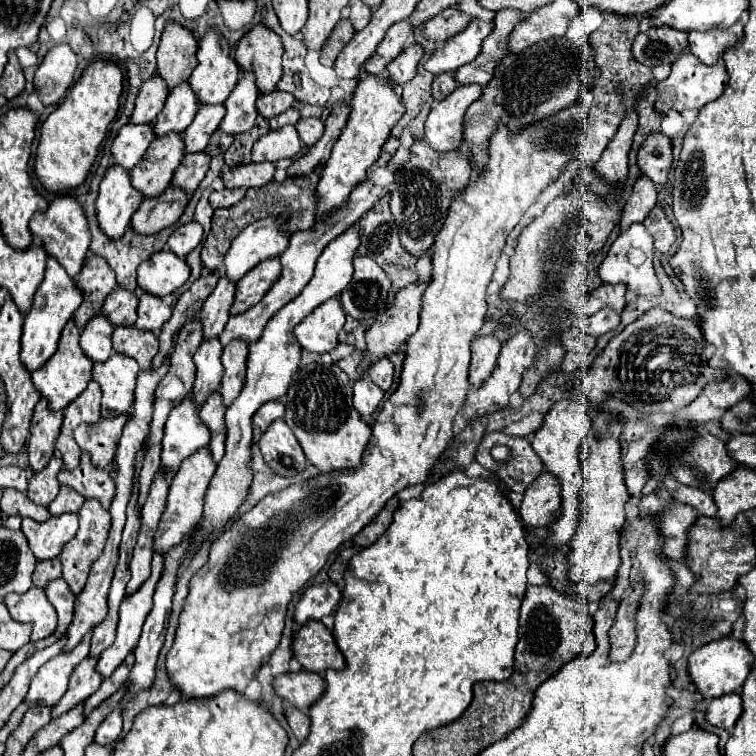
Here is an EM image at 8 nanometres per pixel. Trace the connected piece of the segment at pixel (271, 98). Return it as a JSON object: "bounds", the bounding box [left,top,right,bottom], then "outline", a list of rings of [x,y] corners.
{"bounds":[257,91,295,119],"outline":[[[271,91],[271,93],[261,93],[257,99],[257,109],[265,119],[271,119],[283,111],[287,111],[293,105],[295,97],[291,97],[291,93],[283,93],[283,91]]]}

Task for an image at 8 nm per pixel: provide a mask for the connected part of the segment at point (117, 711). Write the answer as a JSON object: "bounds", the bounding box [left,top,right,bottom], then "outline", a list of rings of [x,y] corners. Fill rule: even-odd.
{"bounds":[95,707,123,745],"outline":[[[115,707],[115,709],[105,717],[105,721],[99,725],[97,735],[95,735],[95,741],[97,741],[99,745],[109,745],[109,743],[117,741],[117,737],[121,735],[121,727],[123,727],[121,707]]]}

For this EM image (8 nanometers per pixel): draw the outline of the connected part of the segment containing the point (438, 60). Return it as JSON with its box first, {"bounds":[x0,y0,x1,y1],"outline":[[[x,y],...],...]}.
{"bounds":[425,19,495,75],"outline":[[[473,19],[463,33],[457,33],[455,37],[447,39],[445,45],[429,57],[425,69],[439,75],[471,63],[479,55],[481,43],[493,31],[493,27],[495,27],[493,21],[485,23],[481,19]]]}

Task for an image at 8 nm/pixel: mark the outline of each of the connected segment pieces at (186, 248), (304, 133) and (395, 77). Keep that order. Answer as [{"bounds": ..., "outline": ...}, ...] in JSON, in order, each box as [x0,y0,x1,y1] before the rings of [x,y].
[{"bounds":[167,221,203,257],"outline":[[[189,221],[189,223],[177,227],[177,229],[171,233],[171,237],[169,237],[169,241],[167,241],[167,247],[169,247],[175,255],[185,257],[189,251],[193,251],[193,249],[201,243],[201,237],[203,237],[201,225],[199,225],[197,221]]]},{"bounds":[295,117,323,147],"outline":[[[317,117],[301,119],[295,127],[297,127],[297,131],[299,131],[301,141],[303,141],[307,147],[313,145],[313,143],[317,143],[319,137],[323,135],[323,123],[321,123],[321,119],[317,119]]]},{"bounds":[387,45,423,87],"outline":[[[411,45],[409,49],[401,51],[399,57],[395,57],[387,65],[387,71],[389,71],[387,79],[391,81],[391,85],[397,87],[397,85],[411,81],[415,77],[415,69],[417,69],[417,63],[421,61],[421,57],[423,57],[421,45]]]}]

